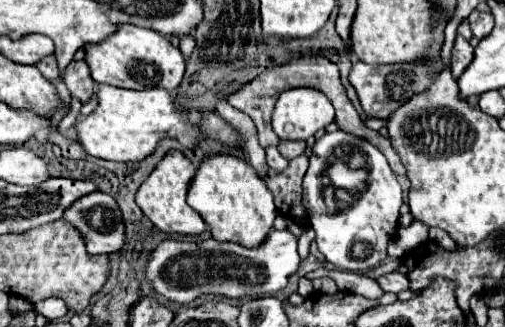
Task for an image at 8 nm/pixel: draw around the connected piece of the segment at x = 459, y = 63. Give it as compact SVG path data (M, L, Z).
M458 35L454 41L454 49L452 49L452 75L454 75L454 79L458 79L458 75L470 65L472 53L474 53L472 45L462 35Z

